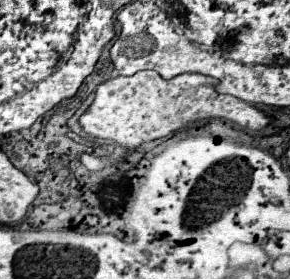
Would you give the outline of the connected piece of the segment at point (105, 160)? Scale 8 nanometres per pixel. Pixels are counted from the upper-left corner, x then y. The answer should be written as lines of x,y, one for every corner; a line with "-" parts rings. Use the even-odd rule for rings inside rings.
136,73
132,77
112,77
96,87
96,99
92,107
80,117
80,125
92,137
106,137
116,145
114,155
110,157
94,157
82,155
82,163
88,171
100,171
106,165
116,165
122,161
126,151
134,151
144,141
164,139
174,135
176,131
190,127
196,121
220,117
240,125
246,131
260,131
264,129
270,119
256,107
234,99
230,95
222,95
214,91
214,87
206,85
204,75
180,75
178,89
166,89
166,81
158,77
158,73
-
164,83
164,89
162,89

